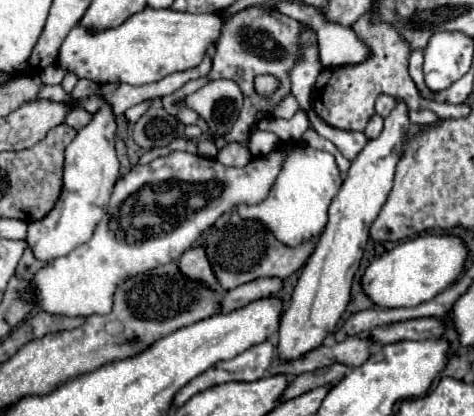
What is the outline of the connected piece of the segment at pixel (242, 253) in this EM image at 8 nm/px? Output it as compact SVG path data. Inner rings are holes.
M239 220L237 224L227 224L221 230L213 230L205 250L213 264L213 272L219 280L221 290L231 290L257 278L289 278L307 262L313 250L313 242L305 242L297 248L287 248L285 244L277 242L263 224L253 220Z

